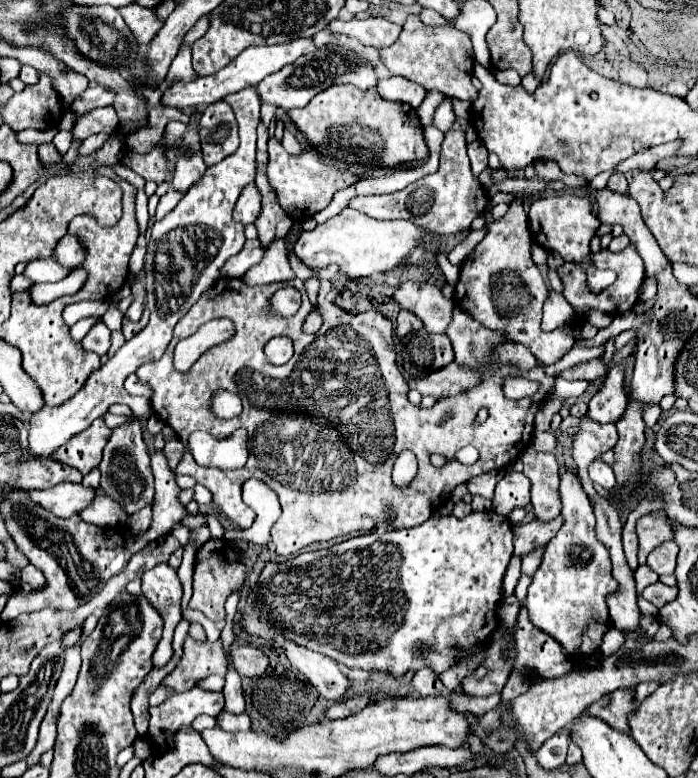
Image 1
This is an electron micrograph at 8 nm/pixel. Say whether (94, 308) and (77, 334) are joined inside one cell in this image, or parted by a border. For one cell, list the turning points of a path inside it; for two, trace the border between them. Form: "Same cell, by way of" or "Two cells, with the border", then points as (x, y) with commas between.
Two cells, with the border (70, 328), (73, 325), (75, 325), (77, 321), (80, 321), (81, 319), (86, 319), (87, 317), (101, 318)

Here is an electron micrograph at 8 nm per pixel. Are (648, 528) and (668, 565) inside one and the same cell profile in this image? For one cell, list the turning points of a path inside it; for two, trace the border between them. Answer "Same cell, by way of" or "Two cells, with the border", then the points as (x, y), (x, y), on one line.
Two cells, with the border (646, 564), (649, 553), (655, 547), (658, 547), (665, 541), (673, 540)

